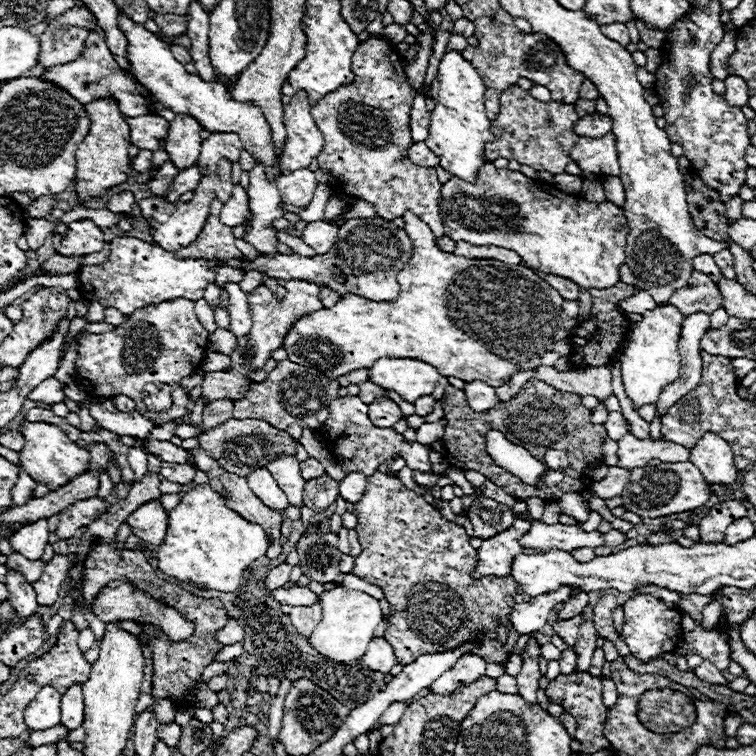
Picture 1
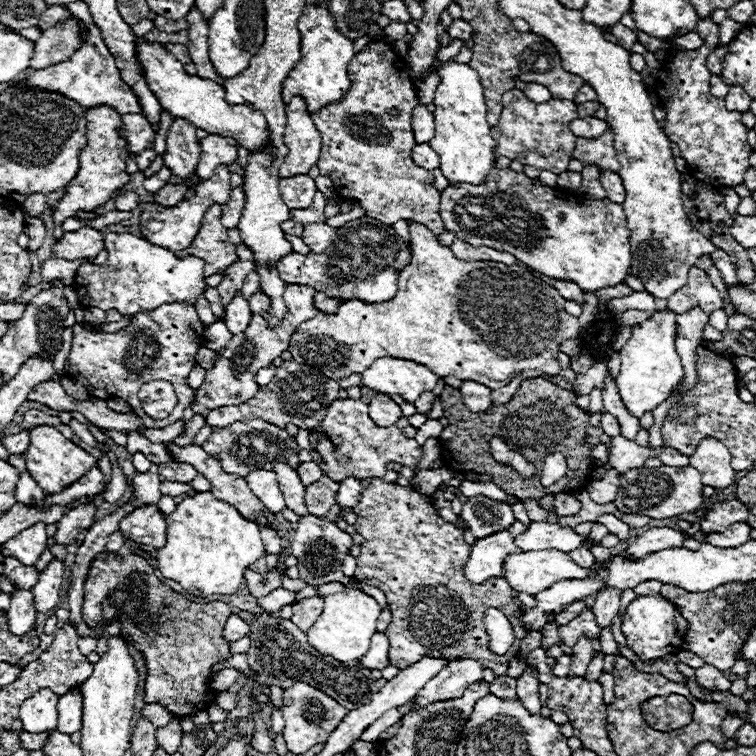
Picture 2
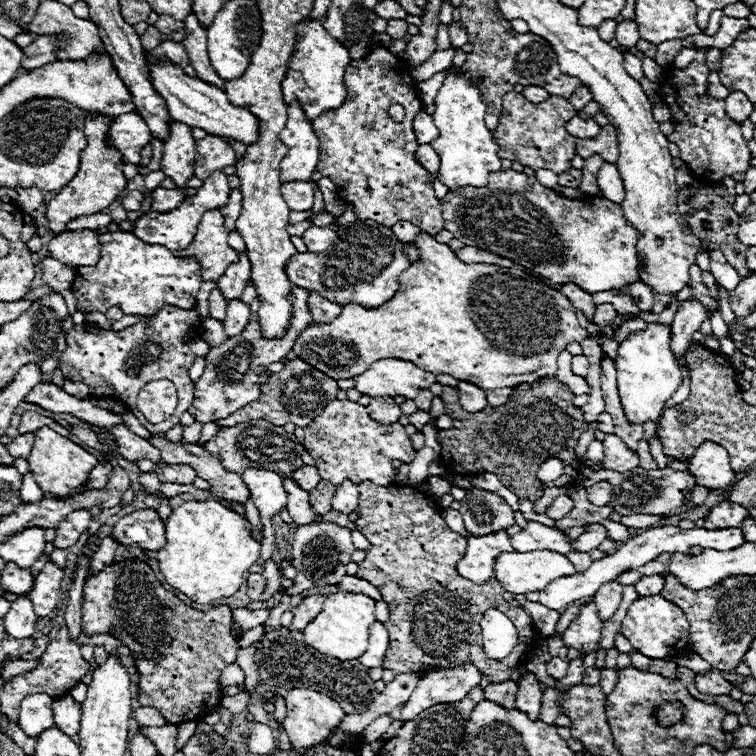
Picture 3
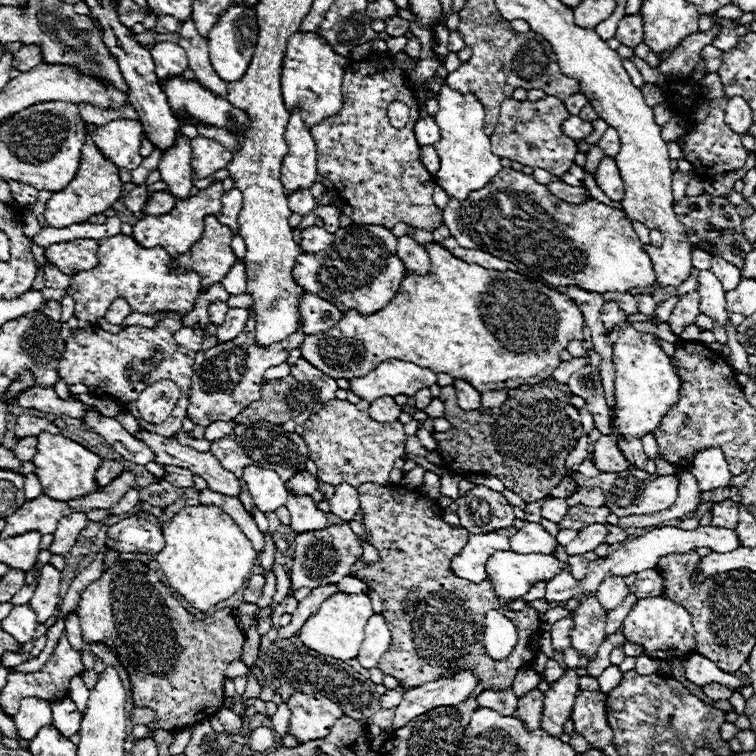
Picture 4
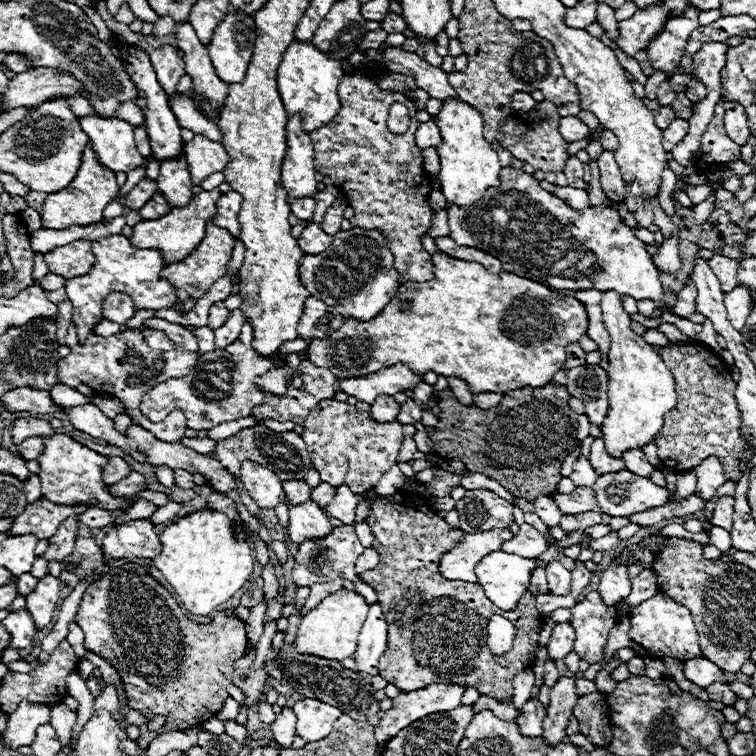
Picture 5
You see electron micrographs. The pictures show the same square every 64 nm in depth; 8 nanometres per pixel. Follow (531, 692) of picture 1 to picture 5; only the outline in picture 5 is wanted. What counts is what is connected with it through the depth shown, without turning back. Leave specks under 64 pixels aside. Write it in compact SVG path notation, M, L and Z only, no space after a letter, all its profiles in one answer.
M530 698L524 704L522 714L516 718L520 734L524 734L526 738L542 736L542 722L544 722L544 718L546 718L546 710L542 708L542 704L538 700Z

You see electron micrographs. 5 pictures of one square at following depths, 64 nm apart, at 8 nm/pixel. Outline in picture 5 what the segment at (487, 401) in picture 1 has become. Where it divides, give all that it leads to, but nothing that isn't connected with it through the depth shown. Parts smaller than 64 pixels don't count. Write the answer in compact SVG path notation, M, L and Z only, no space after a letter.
M450 376L450 378L448 378L448 388L452 390L452 394L454 394L454 398L456 398L458 402L462 402L462 404L466 404L466 406L472 406L474 394L468 390L468 384L466 384L464 380Z

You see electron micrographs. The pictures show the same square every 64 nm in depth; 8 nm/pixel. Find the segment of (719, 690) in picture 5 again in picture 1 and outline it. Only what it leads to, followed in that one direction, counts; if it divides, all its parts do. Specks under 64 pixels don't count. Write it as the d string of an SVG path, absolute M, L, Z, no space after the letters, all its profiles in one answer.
M704 660L698 668L694 668L694 674L708 684L728 684L728 680L722 676L722 672L708 660Z

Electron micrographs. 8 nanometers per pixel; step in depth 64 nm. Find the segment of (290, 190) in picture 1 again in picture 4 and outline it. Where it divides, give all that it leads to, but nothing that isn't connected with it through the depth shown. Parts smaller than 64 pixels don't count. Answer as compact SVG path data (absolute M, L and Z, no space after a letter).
M298 190L296 194L288 194L288 206L294 214L308 216L316 206L316 198L310 194L310 190Z

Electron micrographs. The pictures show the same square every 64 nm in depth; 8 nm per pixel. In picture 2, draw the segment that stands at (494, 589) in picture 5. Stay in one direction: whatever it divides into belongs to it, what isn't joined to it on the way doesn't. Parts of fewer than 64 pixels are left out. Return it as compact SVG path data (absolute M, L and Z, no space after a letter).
M536 550L508 554L504 558L504 578L516 592L538 594L552 586L552 582L564 578L584 578L588 568L576 566L566 552L558 550Z

